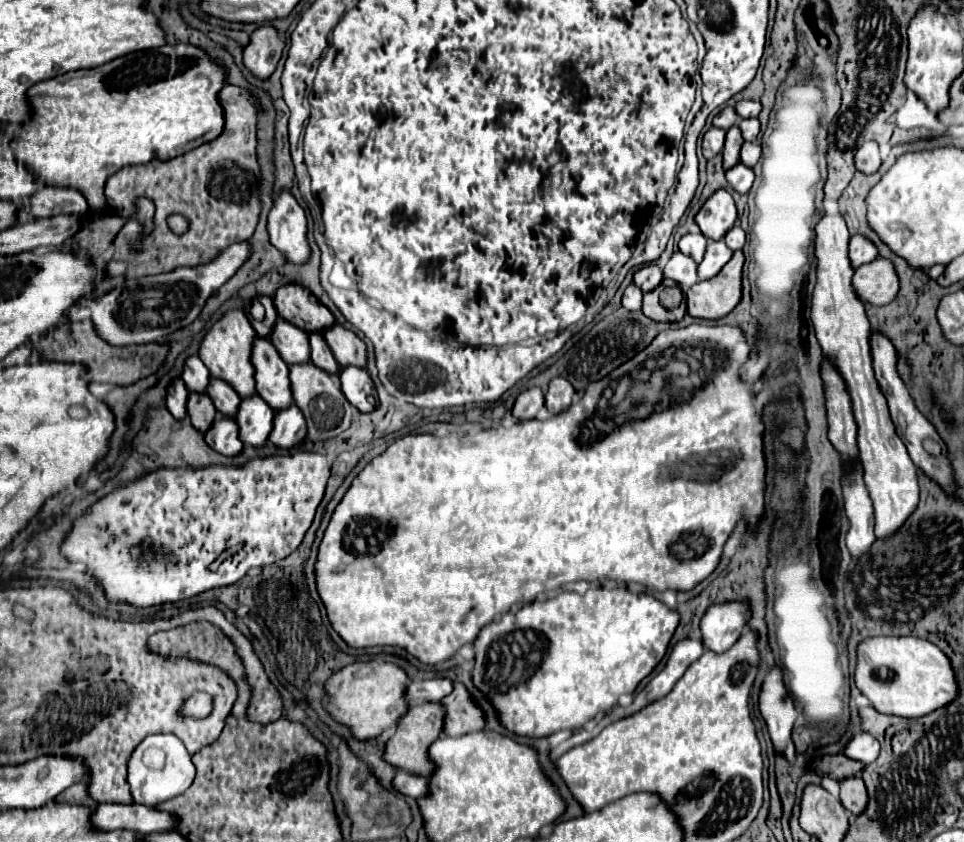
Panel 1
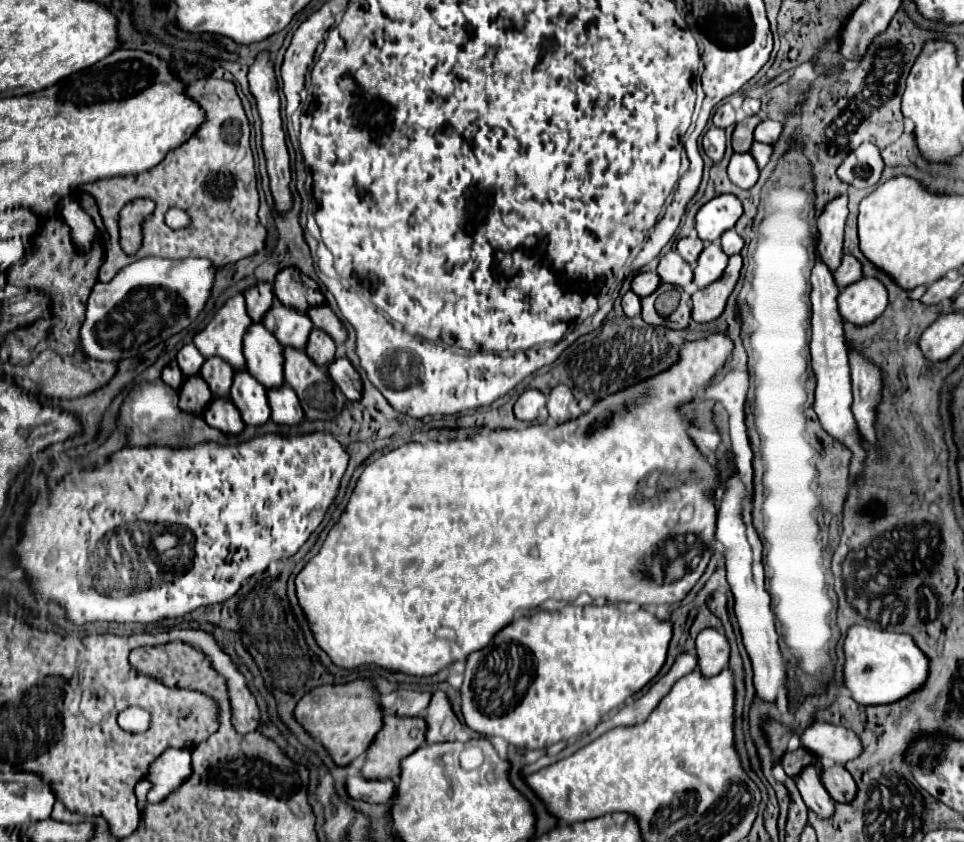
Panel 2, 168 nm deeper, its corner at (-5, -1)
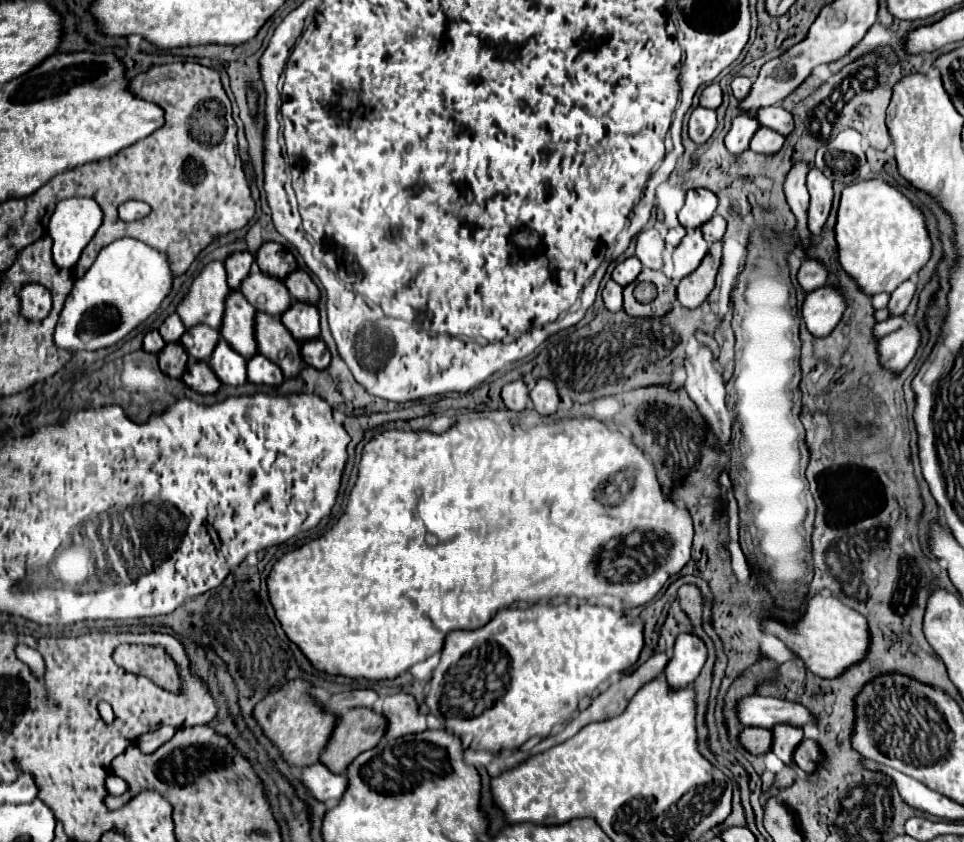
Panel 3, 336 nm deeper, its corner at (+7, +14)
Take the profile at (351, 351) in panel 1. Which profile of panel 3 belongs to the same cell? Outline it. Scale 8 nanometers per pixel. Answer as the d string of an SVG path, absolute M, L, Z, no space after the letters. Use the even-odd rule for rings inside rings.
M296 268L290 276L286 276L284 284L286 284L290 296L294 296L296 300L304 300L310 304L318 302L320 292L318 292L316 284L312 282L312 278L308 276L308 272L304 272L302 268Z

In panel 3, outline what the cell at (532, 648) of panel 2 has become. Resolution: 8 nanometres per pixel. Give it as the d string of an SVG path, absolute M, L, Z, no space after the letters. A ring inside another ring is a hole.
M536 604L536 606L530 606L526 610L520 610L520 608L506 608L506 610L500 610L496 612L488 624L484 624L482 628L476 628L474 632L450 632L450 636L446 636L446 644L442 648L442 654L440 654L440 664L434 668L432 672L432 680L430 680L430 692L426 694L424 702L428 706L428 712L436 718L442 718L444 720L444 730L464 738L464 736L472 736L472 742L470 742L470 750L488 750L492 754L498 754L502 750L516 750L520 748L526 740L530 740L532 736L542 736L546 738L550 734L550 730L556 726L556 724L562 724L564 720L568 720L572 716L572 712L576 710L576 704L580 698L586 698L590 696L610 674L614 672L624 672L626 668L630 668L638 656L640 656L640 650L644 646L644 636L642 636L642 622L628 622L626 616L622 612L614 612L606 606L568 606L568 604L560 604L560 606L548 606L548 604Z

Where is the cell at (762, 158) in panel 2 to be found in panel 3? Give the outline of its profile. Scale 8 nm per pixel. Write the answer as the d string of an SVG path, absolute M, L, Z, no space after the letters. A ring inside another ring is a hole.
M758 128L758 132L754 134L752 142L750 142L750 150L758 152L758 154L772 154L772 152L778 152L784 144L784 136L774 132L772 128Z

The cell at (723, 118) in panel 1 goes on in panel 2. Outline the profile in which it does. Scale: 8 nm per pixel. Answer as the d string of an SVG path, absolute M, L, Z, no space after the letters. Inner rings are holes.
M730 103L720 105L720 107L716 109L716 113L714 113L712 121L714 121L714 125L716 125L716 127L722 127L722 129L732 127L732 125L736 123L736 111L734 111L734 107L732 107Z

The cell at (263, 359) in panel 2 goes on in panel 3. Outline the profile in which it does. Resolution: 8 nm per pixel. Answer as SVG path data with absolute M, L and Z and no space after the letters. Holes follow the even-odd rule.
M230 292L230 296L226 296L220 336L246 360L258 352L254 340L254 314L254 306L240 292Z

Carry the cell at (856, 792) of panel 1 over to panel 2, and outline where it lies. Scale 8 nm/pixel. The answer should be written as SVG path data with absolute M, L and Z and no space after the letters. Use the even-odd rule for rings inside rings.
M844 767L822 769L820 777L836 803L850 803L858 793L858 785L854 783L854 777Z

